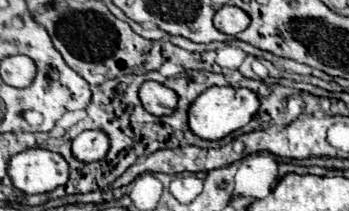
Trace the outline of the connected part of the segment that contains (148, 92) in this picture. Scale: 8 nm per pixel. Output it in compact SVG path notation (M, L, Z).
M144 82L140 86L140 102L154 116L172 114L178 104L178 96L174 90L162 86L160 82Z

